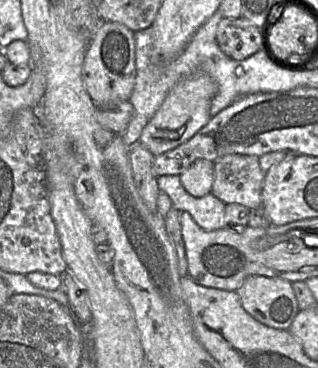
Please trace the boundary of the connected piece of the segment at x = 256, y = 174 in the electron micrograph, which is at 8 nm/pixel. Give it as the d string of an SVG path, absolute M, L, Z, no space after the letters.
M241 154L226 155L214 162L214 180L211 194L225 204L240 204L248 209L262 205L262 186L265 177L259 166L259 157Z

